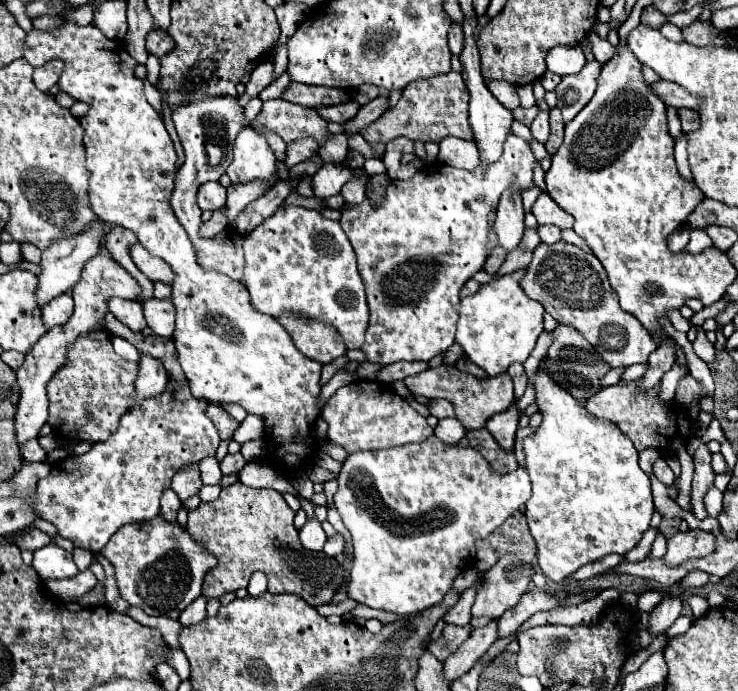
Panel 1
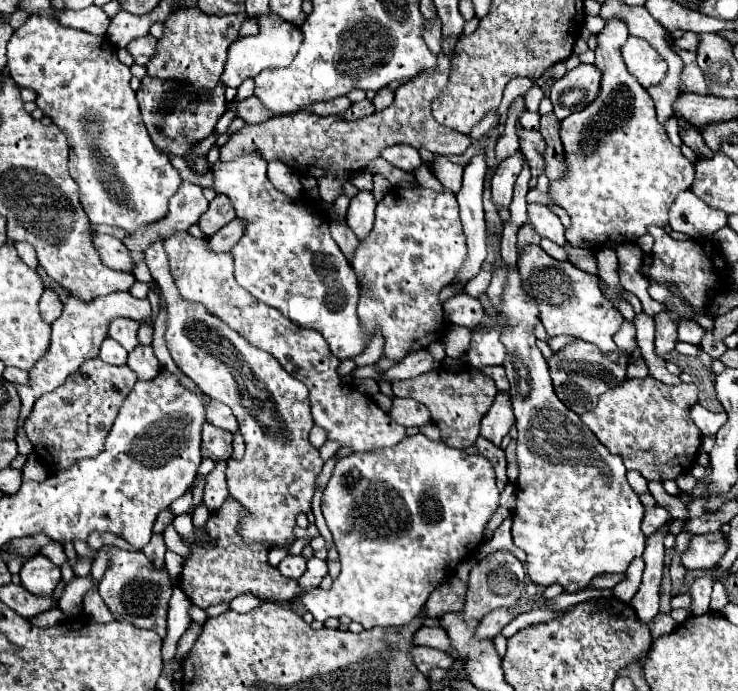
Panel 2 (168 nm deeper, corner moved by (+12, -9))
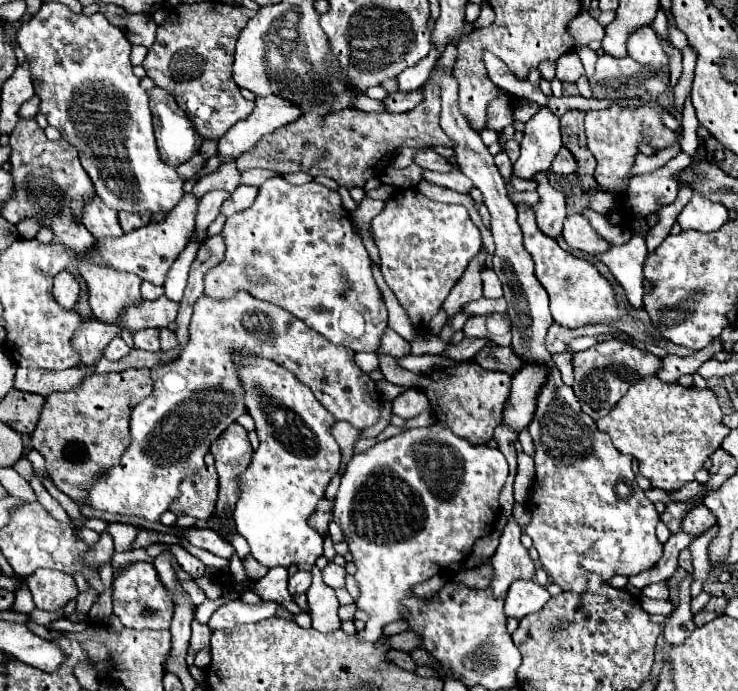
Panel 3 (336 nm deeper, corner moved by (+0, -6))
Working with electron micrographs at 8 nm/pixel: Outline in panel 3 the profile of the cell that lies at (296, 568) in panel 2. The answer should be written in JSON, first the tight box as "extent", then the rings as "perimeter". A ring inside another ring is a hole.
{"extent":[288,572,312,596],"perimeter":[[[296,572],[296,574],[288,580],[288,592],[290,592],[292,596],[304,594],[304,592],[310,588],[310,582],[312,582],[312,576],[310,576],[310,574]]]}

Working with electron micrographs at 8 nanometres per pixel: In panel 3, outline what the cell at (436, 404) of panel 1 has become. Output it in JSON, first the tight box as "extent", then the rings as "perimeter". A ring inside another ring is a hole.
{"extent":[392,388,430,420],"perimeter":[[[410,388],[410,390],[406,390],[404,394],[400,394],[400,396],[394,400],[392,412],[408,420],[408,418],[414,418],[414,416],[422,414],[422,412],[428,410],[428,408],[430,408],[428,398],[426,398],[422,392],[418,392],[416,388]]]}

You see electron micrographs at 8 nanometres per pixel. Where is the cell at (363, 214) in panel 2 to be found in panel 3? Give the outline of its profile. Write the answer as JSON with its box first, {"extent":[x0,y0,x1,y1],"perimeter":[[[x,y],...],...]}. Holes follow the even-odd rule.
{"extent":[378,328,410,358],"perimeter":[[[388,328],[386,334],[382,336],[382,346],[378,352],[390,354],[394,358],[402,358],[402,356],[410,354],[410,344],[400,334],[396,334],[392,328]]]}

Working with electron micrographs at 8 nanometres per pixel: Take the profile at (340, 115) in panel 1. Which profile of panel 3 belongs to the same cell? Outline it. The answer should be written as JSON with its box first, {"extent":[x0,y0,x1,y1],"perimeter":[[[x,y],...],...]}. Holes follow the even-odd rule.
{"extent":[384,90,424,112],"perimeter":[[[414,90],[414,92],[394,92],[384,100],[390,112],[410,112],[416,108],[420,102],[424,102],[424,92]]]}

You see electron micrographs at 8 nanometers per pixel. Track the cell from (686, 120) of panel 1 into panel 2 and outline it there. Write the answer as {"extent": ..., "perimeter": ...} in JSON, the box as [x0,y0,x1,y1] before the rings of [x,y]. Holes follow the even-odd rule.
{"extent":[680,127,712,157],"perimeter":[[[692,127],[680,129],[680,137],[682,137],[684,145],[688,145],[690,149],[694,149],[698,153],[698,157],[712,157],[712,151],[706,147],[698,129],[692,129]]]}

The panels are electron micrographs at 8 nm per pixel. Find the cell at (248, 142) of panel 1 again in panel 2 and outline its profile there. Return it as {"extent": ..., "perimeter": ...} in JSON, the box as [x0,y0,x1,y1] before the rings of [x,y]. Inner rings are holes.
{"extent":[212,153,364,361],"perimeter":[[[244,153],[234,161],[218,159],[212,165],[212,173],[214,173],[214,191],[226,195],[232,207],[236,209],[236,217],[246,221],[246,231],[242,239],[232,247],[232,255],[236,261],[234,269],[236,281],[254,299],[282,311],[296,325],[320,331],[330,351],[340,361],[360,355],[364,351],[364,331],[360,329],[360,321],[356,315],[360,289],[354,269],[350,267],[348,259],[344,257],[336,241],[330,237],[329,215],[318,213],[311,206],[313,203],[305,199],[305,196],[294,200],[274,189],[274,185],[266,177],[266,159],[260,157],[260,153]]]}

